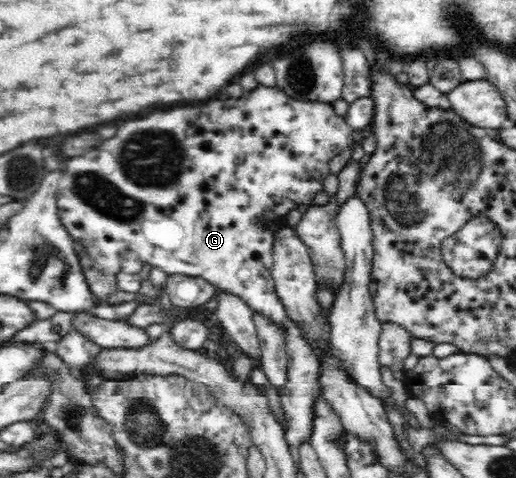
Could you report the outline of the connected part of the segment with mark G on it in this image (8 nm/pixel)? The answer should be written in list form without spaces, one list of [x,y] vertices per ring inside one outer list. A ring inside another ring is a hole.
[[[277,84],[275,86],[257,86],[254,90],[245,91],[241,98],[227,100],[209,100],[197,106],[181,106],[181,108],[169,108],[151,112],[137,120],[127,120],[117,128],[115,138],[105,140],[99,148],[93,148],[93,152],[85,152],[85,156],[77,156],[63,162],[63,178],[61,188],[56,194],[57,210],[61,216],[61,222],[70,236],[81,241],[89,253],[89,257],[95,261],[95,267],[105,271],[110,277],[116,277],[120,273],[145,274],[146,269],[157,267],[168,276],[183,274],[184,276],[201,277],[211,283],[219,291],[235,294],[241,297],[251,308],[251,311],[265,320],[271,322],[281,333],[285,334],[288,317],[285,308],[276,294],[272,276],[273,244],[276,232],[285,225],[286,215],[299,205],[311,205],[314,195],[330,187],[329,160],[351,146],[354,138],[354,130],[347,124],[345,117],[339,116],[331,102],[319,100],[299,100],[291,98]],[[235,182],[237,192],[241,188],[249,190],[249,196],[235,196]]]

